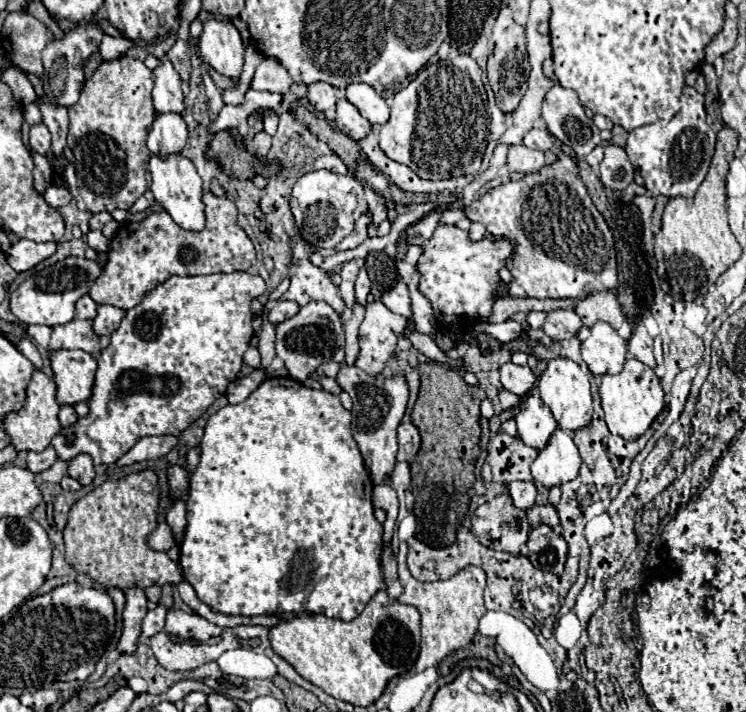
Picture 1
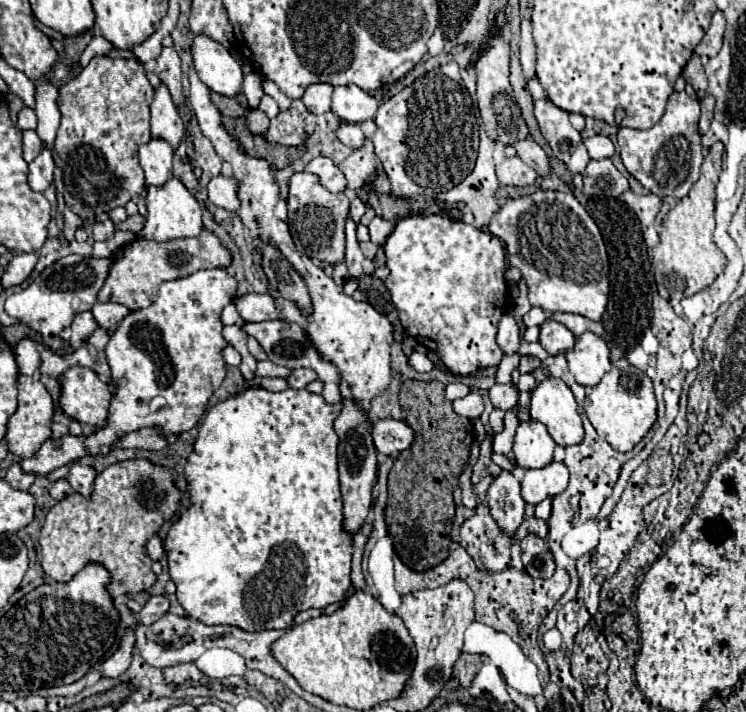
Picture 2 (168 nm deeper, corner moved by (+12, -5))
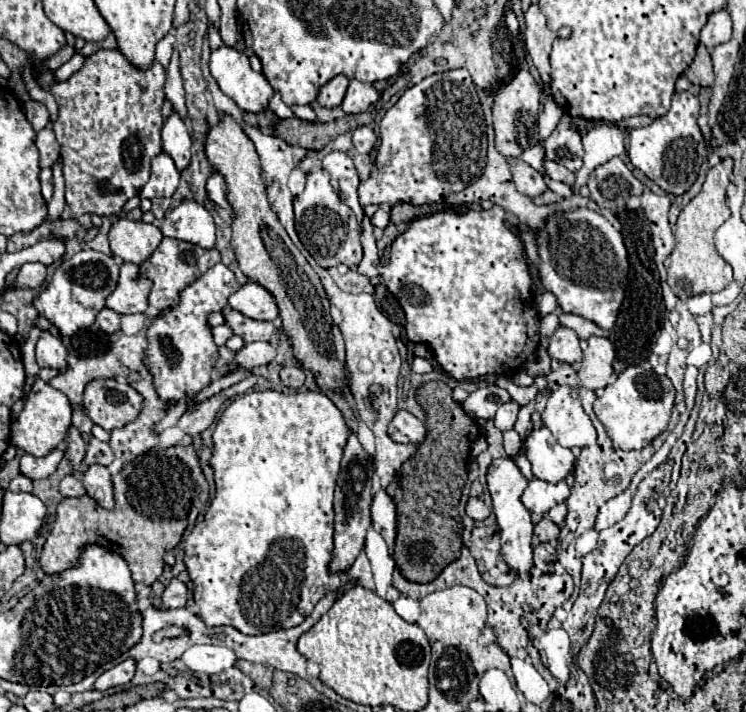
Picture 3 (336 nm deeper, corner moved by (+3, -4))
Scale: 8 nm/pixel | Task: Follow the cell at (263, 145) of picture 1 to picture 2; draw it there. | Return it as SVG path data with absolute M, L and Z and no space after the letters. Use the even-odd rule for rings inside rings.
M250 110L250 114L246 116L246 128L252 136L266 136L270 120L262 110Z

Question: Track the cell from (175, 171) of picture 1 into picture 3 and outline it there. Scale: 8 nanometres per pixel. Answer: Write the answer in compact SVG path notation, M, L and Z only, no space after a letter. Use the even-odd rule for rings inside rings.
M193 199L171 209L159 223L165 237L189 241L203 249L215 249L215 223L211 213Z

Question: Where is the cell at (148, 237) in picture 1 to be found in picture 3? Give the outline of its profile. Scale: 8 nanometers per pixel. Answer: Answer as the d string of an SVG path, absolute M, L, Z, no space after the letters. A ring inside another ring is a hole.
M163 237L159 247L155 249L155 253L141 265L141 273L147 275L155 283L155 287L149 295L149 305L153 305L157 309L169 309L169 307L177 305L181 291L185 287L189 287L193 281L197 281L207 269L211 269L219 261L221 261L221 257L219 257L217 249L205 251L205 249L201 249L193 243L187 243L187 241Z

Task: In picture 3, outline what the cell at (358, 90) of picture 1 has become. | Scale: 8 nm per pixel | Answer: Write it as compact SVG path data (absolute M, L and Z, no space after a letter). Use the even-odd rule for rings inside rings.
M353 79L349 83L349 89L347 89L347 95L341 103L341 109L345 113L355 113L357 115L357 113L363 113L377 99L379 99L379 93L373 85L367 85L367 83L361 83L361 81Z

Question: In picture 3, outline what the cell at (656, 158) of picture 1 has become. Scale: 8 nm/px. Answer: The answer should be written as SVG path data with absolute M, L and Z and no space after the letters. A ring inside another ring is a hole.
M689 91L675 93L671 109L663 117L657 117L647 127L633 129L629 135L629 161L633 163L633 167L643 171L653 183L657 183L665 193L683 195L697 179L705 155L705 137L697 125L697 117L699 99Z

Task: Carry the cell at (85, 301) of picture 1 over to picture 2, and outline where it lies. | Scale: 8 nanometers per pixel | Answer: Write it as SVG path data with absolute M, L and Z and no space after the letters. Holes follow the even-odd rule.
M80 312L80 314L74 316L74 322L72 322L70 330L72 330L72 342L70 342L70 346L64 351L63 355L74 352L82 344L82 340L88 338L96 330L96 320L90 312Z

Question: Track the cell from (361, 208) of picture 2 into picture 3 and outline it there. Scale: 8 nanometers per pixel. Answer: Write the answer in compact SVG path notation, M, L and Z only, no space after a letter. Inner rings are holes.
M451 69L445 73L435 73L425 77L417 85L409 87L381 119L379 137L381 137L381 143L377 149L377 163L371 171L371 177L360 183L358 188L359 202L362 207L369 203L395 205L397 201L411 203L411 205L443 203L451 193L457 193L469 187L473 181L477 181L483 175L485 155L487 155L483 109L469 71Z

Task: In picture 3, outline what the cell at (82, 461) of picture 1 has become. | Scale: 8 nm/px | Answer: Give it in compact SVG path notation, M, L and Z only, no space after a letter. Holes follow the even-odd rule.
M91 465L83 473L83 485L87 489L87 495L97 501L99 507L103 509L113 509L115 499L113 499L113 483L111 483L111 473L103 465Z

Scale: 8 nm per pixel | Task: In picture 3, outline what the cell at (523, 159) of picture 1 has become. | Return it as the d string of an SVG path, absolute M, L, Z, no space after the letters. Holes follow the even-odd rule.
M517 159L517 163L511 167L511 173L513 173L515 187L521 195L527 195L527 197L533 199L533 197L547 191L547 185L545 185L543 177L531 165L527 165L525 161Z

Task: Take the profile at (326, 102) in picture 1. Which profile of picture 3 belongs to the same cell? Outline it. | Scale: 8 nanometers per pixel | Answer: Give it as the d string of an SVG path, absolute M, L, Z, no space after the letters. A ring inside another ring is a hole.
M345 75L333 77L327 85L321 87L317 101L319 101L323 107L337 107L337 105L343 101L343 97L345 97L347 85L349 85L349 79L347 79Z

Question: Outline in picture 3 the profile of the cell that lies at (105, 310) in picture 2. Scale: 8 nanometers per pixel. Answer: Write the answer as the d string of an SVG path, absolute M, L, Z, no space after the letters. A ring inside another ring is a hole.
M123 263L117 289L109 295L107 307L121 313L121 315L125 315L125 313L145 313L147 307L149 307L147 297L149 297L151 287L153 287L151 279L147 279L141 273L139 265Z

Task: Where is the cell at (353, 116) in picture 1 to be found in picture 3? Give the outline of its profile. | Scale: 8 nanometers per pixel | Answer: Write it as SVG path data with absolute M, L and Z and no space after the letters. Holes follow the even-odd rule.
M357 127L353 131L353 145L359 153L371 153L375 145L375 131L371 127Z

